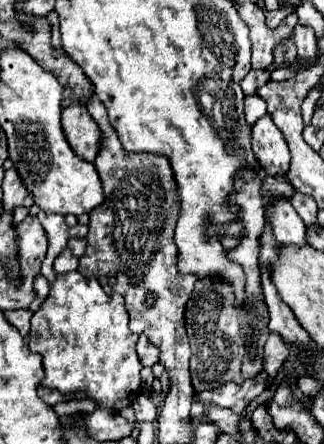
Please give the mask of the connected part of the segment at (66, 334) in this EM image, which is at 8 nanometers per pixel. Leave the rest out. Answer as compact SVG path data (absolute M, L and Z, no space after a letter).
M65 273L57 275L57 281L51 285L47 301L33 313L31 319L31 333L29 333L29 350L43 355L43 369L45 379L41 381L43 387L57 389L61 395L69 393L85 393L87 397L95 399L99 407L119 411L127 407L135 397L141 393L141 377L139 371L141 361L137 355L137 335L129 331L129 315L123 307L121 295L107 295L97 279L87 279L81 273Z

